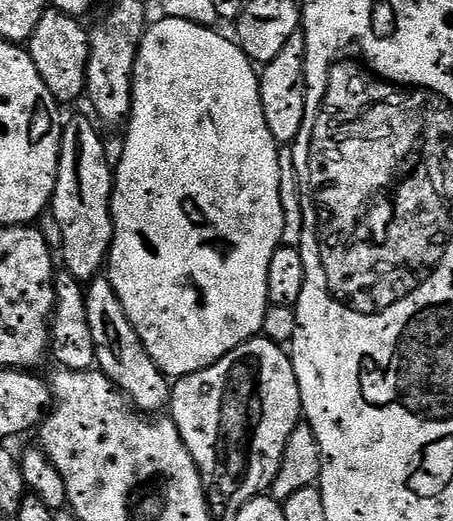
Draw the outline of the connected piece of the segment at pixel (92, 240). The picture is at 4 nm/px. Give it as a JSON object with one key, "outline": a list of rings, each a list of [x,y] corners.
{"outline":[[[84,115],[65,120],[60,137],[59,171],[52,196],[52,213],[62,243],[63,268],[82,283],[95,280],[112,248],[112,187],[115,174],[106,159],[105,140]]]}

